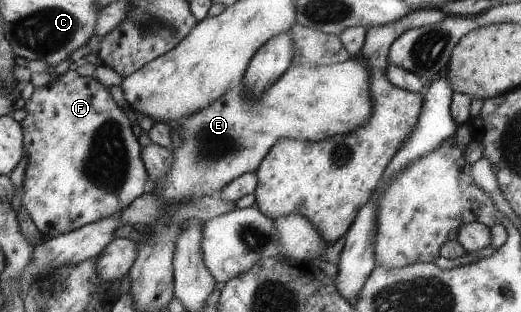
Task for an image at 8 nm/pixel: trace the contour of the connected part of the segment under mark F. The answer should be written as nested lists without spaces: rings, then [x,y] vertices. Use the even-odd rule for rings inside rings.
[[[67,70],[62,74],[58,74],[56,79],[49,81],[47,85],[35,87],[35,89],[33,88],[29,101],[25,102],[22,109],[23,113],[25,113],[25,117],[23,117],[23,121],[20,122],[20,127],[23,129],[23,140],[27,159],[24,168],[24,194],[21,195],[21,207],[27,210],[32,223],[38,229],[42,239],[46,240],[56,235],[69,233],[82,225],[93,223],[93,221],[99,221],[99,219],[103,219],[103,217],[109,217],[109,215],[119,213],[122,209],[125,209],[133,199],[145,192],[144,183],[146,182],[147,172],[143,161],[141,161],[142,141],[138,140],[131,132],[131,126],[125,116],[123,108],[115,104],[113,97],[111,97],[109,93],[109,89],[102,83],[99,83],[95,78],[82,76],[78,74],[76,70]]]

